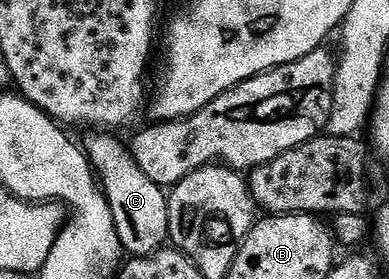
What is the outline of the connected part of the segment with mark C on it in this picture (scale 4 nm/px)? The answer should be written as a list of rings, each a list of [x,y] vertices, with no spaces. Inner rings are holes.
[[[100,130],[95,134],[88,134],[85,140],[82,140],[84,155],[88,157],[89,164],[92,165],[93,172],[98,177],[98,183],[104,193],[104,197],[108,199],[110,206],[110,214],[114,214],[114,230],[118,232],[118,242],[121,249],[129,257],[149,256],[160,251],[169,243],[168,239],[168,197],[165,189],[159,184],[150,182],[150,178],[146,178],[146,174],[142,174],[140,167],[132,161],[132,155],[129,149],[120,140],[115,140],[115,135],[109,134],[107,131]]]

